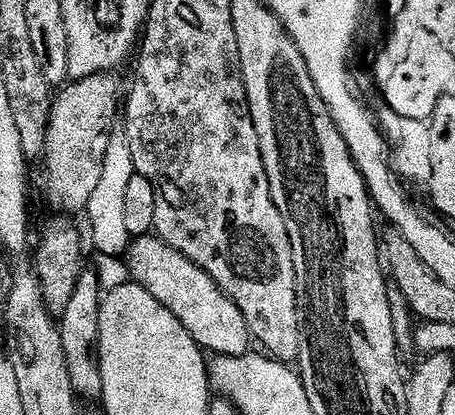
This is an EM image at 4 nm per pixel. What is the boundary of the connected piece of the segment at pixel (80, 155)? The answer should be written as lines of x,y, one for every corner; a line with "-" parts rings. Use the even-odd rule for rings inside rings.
108,72
94,74
89,78
80,78
64,85
54,95
45,136
45,148
43,149
43,158
45,163
47,162
47,167
43,170
43,190
47,193
48,200
63,213
60,215
71,216
67,214
75,214
78,210
79,213
86,211
89,196
93,196
97,183
101,181
105,168
105,156
113,137
111,129
115,126
115,113
118,110
120,113
121,110
119,82
115,77
114,73

